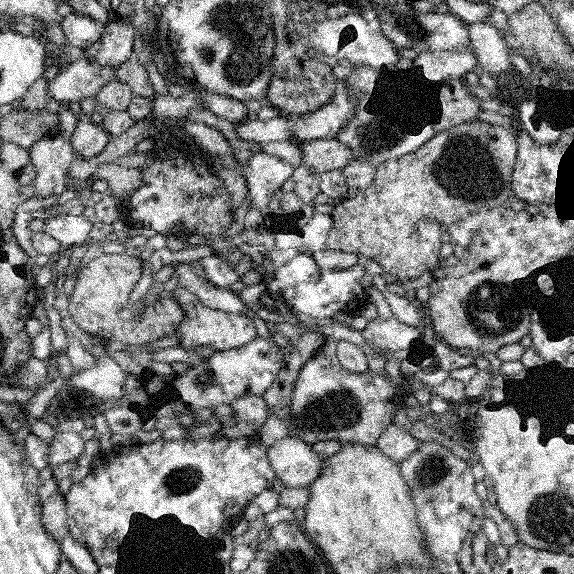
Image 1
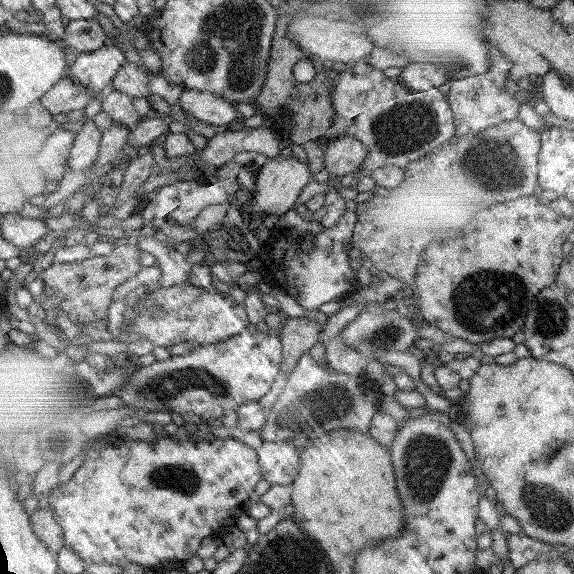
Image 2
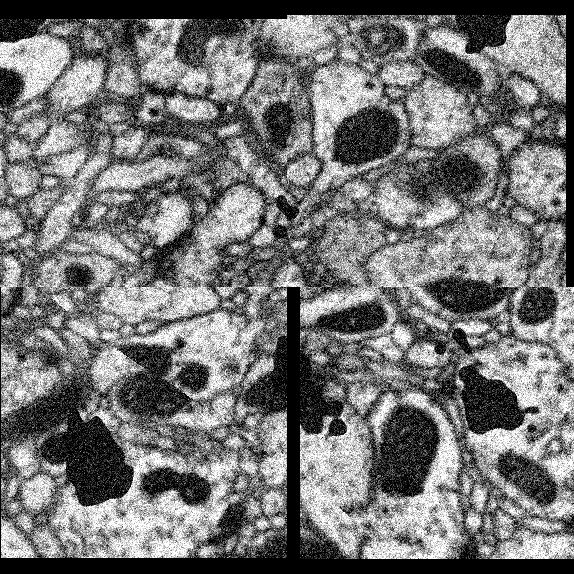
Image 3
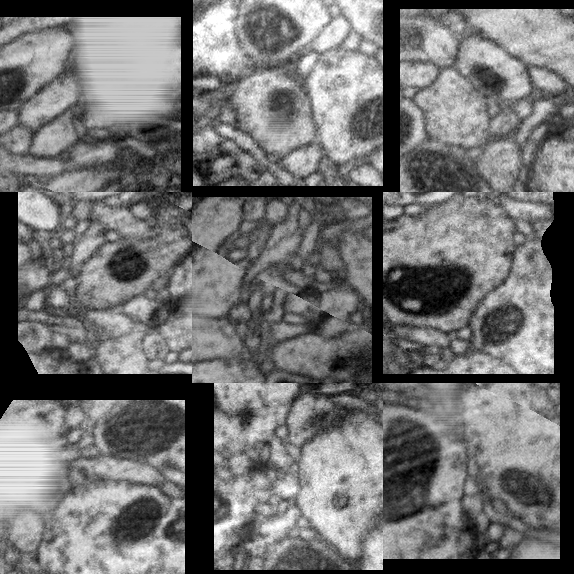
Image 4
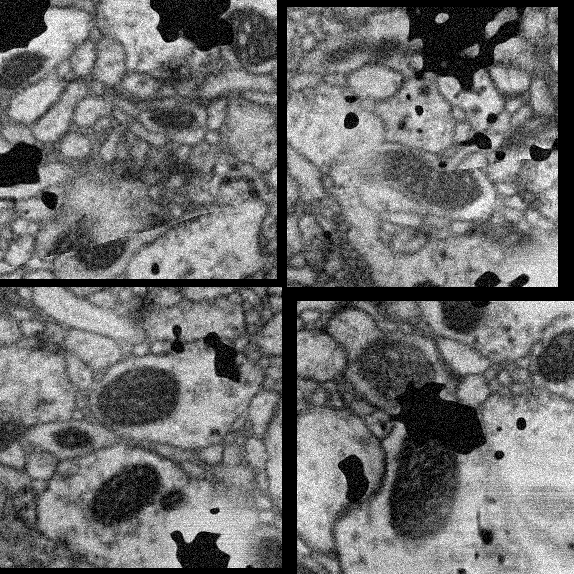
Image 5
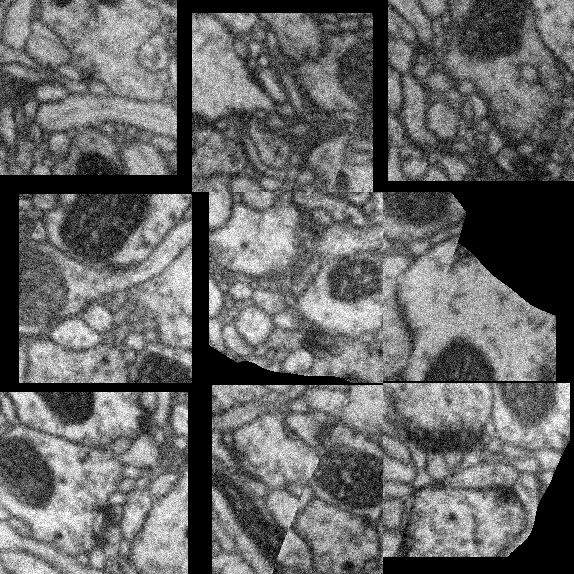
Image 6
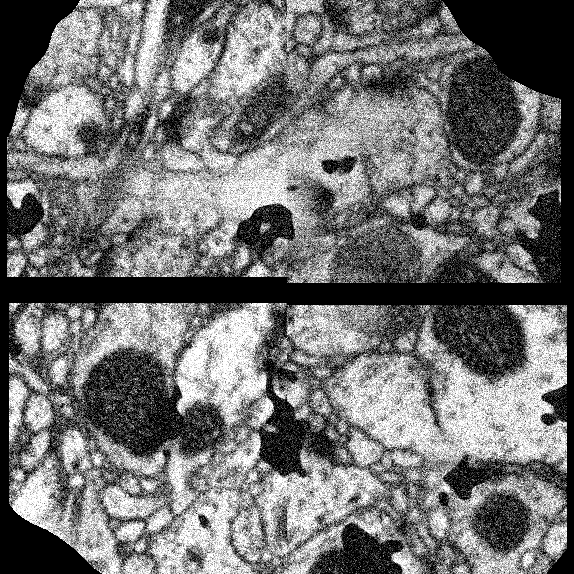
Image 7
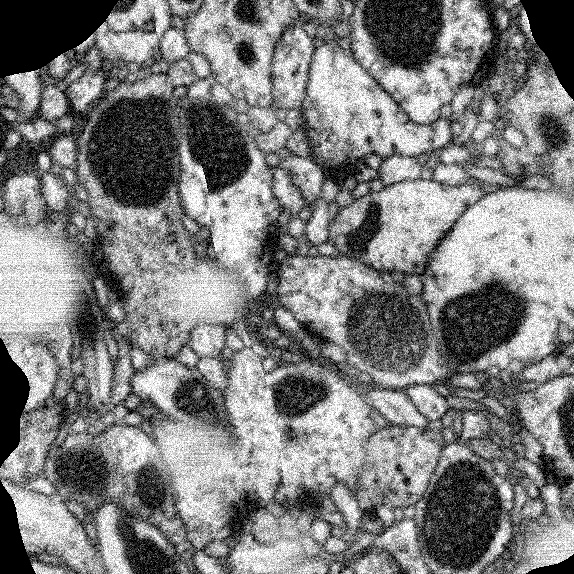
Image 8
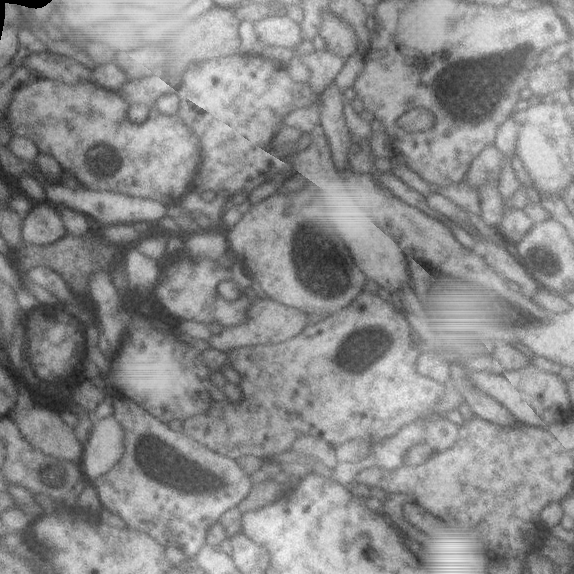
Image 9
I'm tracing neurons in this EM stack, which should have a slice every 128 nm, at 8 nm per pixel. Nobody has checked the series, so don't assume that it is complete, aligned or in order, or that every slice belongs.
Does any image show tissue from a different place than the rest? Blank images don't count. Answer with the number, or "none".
9

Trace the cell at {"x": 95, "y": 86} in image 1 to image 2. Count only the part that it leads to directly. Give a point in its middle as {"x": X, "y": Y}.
{"x": 65, "y": 97}

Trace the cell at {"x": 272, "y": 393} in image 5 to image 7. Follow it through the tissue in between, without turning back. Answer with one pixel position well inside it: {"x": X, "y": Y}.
{"x": 366, "y": 452}

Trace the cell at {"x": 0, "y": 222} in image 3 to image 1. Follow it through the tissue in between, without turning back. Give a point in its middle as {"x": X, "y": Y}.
{"x": 69, "y": 228}

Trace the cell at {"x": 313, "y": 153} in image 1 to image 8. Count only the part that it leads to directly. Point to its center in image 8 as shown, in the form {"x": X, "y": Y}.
{"x": 207, "y": 341}

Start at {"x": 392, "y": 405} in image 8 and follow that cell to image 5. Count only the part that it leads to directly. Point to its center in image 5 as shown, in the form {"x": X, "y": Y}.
{"x": 464, "y": 361}

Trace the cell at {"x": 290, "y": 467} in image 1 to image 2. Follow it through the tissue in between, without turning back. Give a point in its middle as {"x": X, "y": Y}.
{"x": 279, "y": 461}

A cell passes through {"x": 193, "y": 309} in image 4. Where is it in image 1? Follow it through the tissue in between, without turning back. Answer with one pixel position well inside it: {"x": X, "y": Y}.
{"x": 265, "y": 174}

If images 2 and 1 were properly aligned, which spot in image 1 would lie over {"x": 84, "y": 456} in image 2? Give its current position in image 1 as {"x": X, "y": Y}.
{"x": 88, "y": 462}

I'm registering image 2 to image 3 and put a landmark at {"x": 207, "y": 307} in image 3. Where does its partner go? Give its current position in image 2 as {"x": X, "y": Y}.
{"x": 234, "y": 329}

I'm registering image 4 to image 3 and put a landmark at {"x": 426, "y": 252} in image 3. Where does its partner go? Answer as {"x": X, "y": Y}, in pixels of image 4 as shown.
{"x": 412, "y": 232}

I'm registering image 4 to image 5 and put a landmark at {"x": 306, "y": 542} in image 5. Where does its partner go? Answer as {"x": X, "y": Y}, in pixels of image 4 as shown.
{"x": 319, "y": 535}

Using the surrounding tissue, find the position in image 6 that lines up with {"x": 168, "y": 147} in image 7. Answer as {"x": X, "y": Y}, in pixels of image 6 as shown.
{"x": 233, "y": 436}

